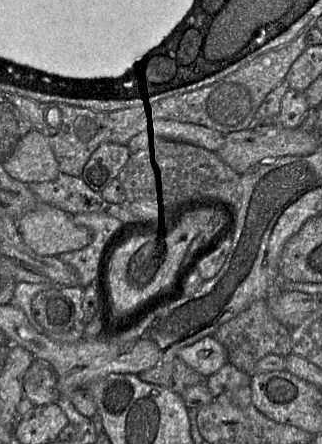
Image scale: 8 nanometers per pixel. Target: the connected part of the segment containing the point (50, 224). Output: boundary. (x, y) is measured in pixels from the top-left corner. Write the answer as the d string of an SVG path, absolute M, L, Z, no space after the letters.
M39 203L36 208L19 217L16 223L24 243L41 256L59 256L80 250L93 240L93 232L89 228L77 225L72 215L46 203Z

